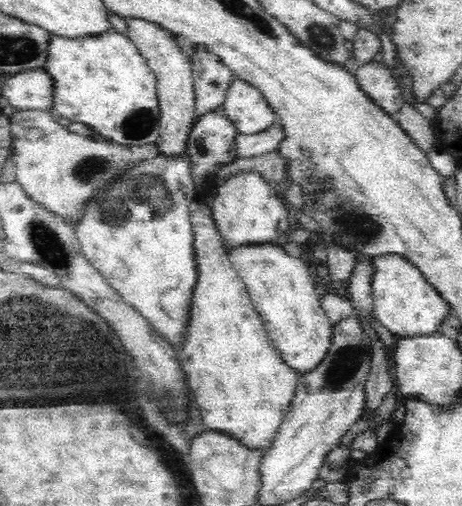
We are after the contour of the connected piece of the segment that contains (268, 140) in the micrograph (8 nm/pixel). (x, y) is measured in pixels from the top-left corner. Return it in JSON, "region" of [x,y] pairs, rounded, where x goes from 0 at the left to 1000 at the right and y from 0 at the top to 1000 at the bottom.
{"region":[[[602,241],[565,263],[543,267],[515,263],[506,277],[509,310],[526,314],[526,310],[574,306],[574,302],[600,296],[610,275],[617,275],[617,261]]]}

